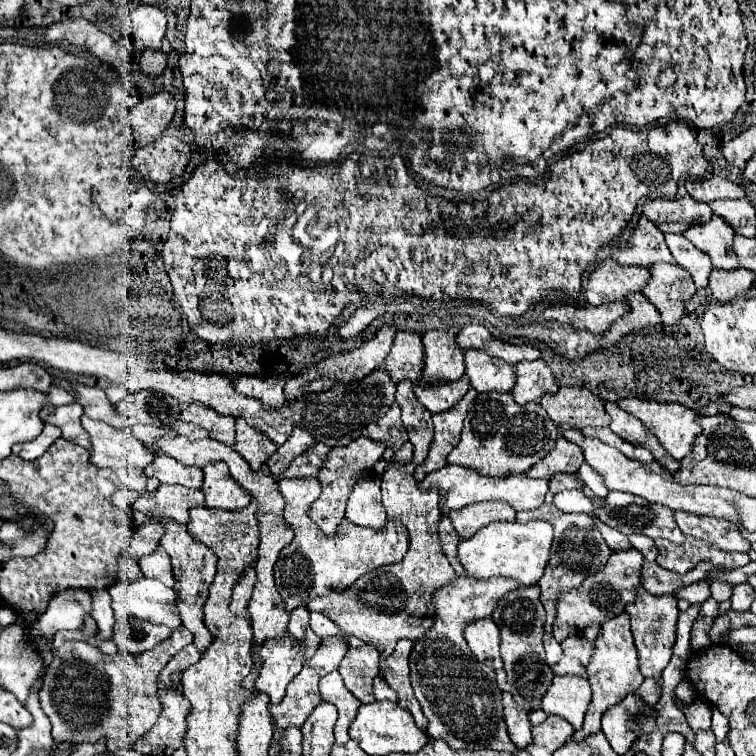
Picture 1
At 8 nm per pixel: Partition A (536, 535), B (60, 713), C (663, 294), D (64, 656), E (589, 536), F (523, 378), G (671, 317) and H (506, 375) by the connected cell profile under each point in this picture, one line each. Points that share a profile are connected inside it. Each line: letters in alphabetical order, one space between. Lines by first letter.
A
B D
C G
E
F
H

